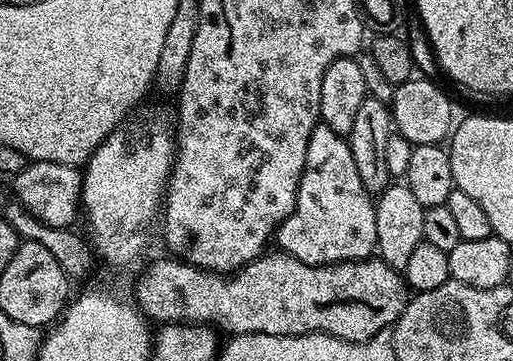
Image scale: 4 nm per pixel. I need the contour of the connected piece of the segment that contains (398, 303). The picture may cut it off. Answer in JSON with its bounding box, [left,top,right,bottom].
[135,252,411,342]

